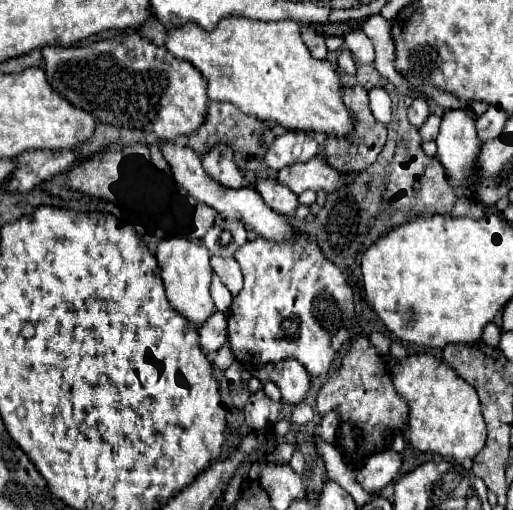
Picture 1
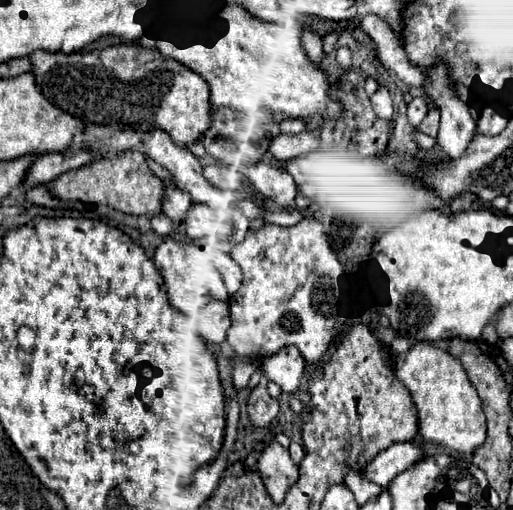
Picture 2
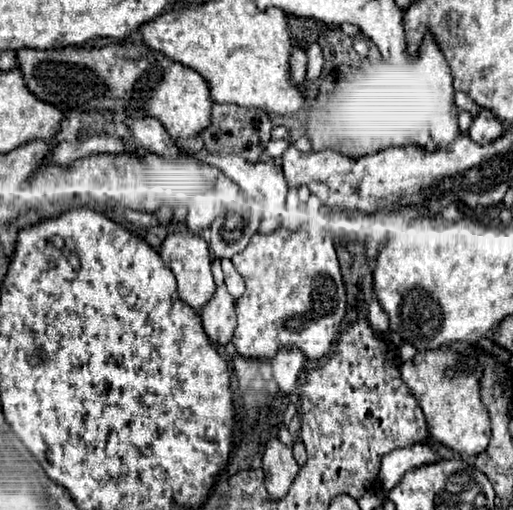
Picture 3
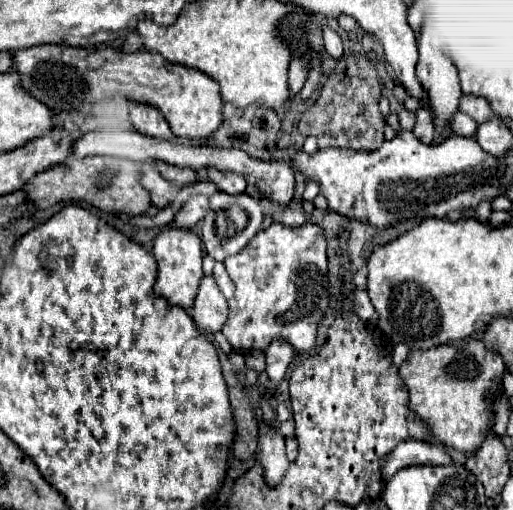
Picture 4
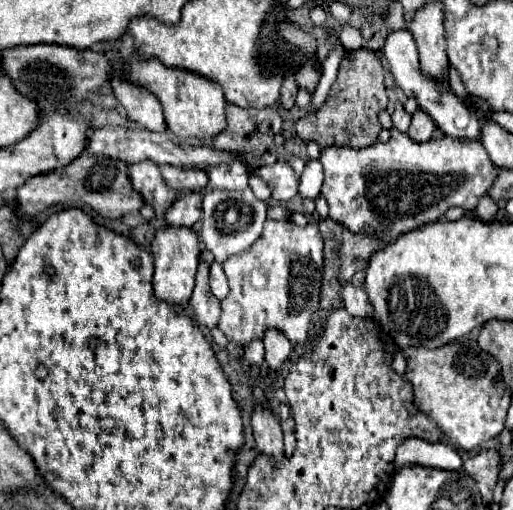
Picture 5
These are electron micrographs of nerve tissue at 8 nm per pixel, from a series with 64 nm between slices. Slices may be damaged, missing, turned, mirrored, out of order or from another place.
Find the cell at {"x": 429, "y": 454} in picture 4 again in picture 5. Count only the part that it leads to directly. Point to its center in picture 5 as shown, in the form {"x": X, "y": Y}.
{"x": 442, "y": 456}

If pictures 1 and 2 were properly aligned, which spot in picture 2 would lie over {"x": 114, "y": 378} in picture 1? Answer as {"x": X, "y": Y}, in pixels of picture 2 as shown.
{"x": 113, "y": 383}

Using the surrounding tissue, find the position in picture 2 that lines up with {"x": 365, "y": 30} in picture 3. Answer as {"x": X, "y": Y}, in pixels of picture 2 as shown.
{"x": 372, "y": 25}

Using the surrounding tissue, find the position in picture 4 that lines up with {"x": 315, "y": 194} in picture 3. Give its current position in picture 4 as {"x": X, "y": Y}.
{"x": 321, "y": 194}

